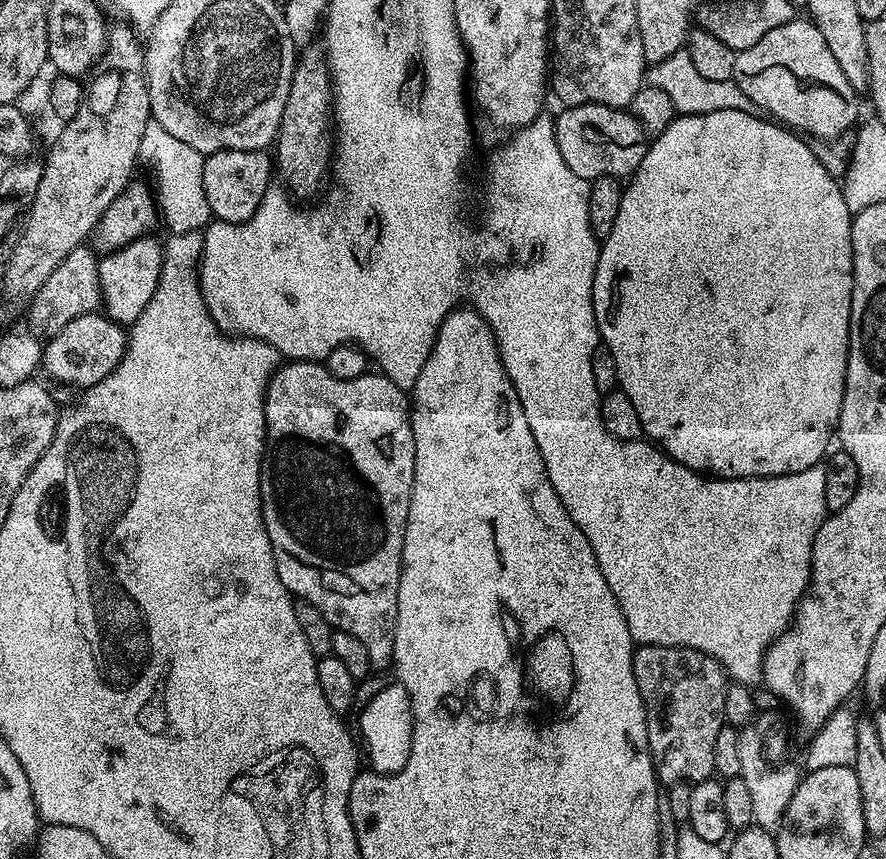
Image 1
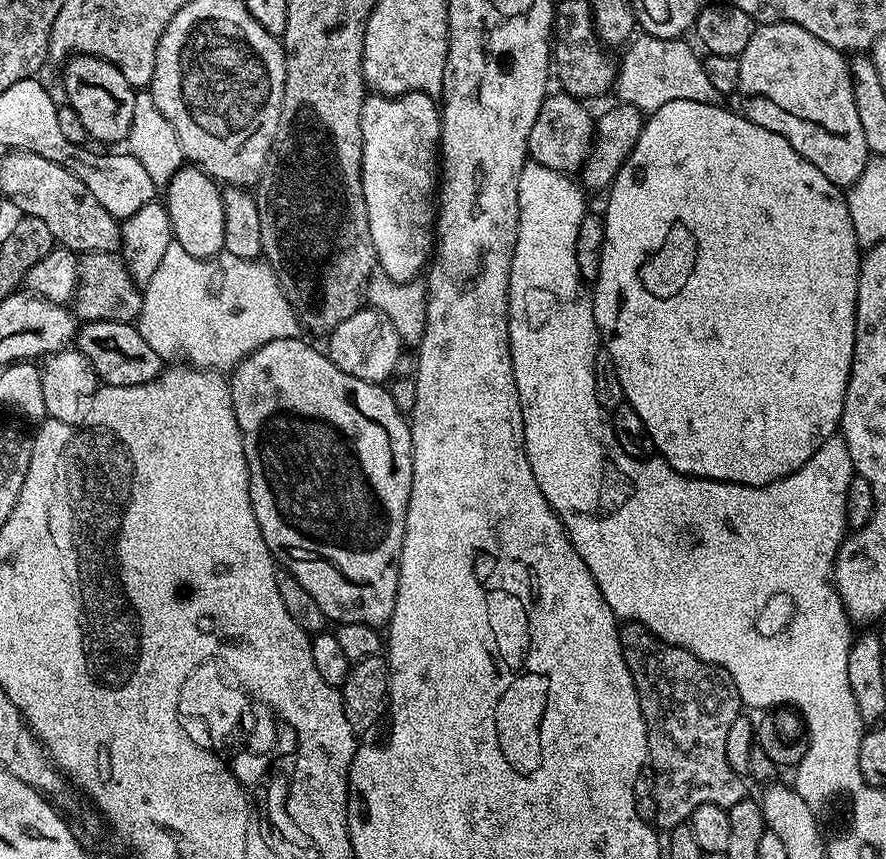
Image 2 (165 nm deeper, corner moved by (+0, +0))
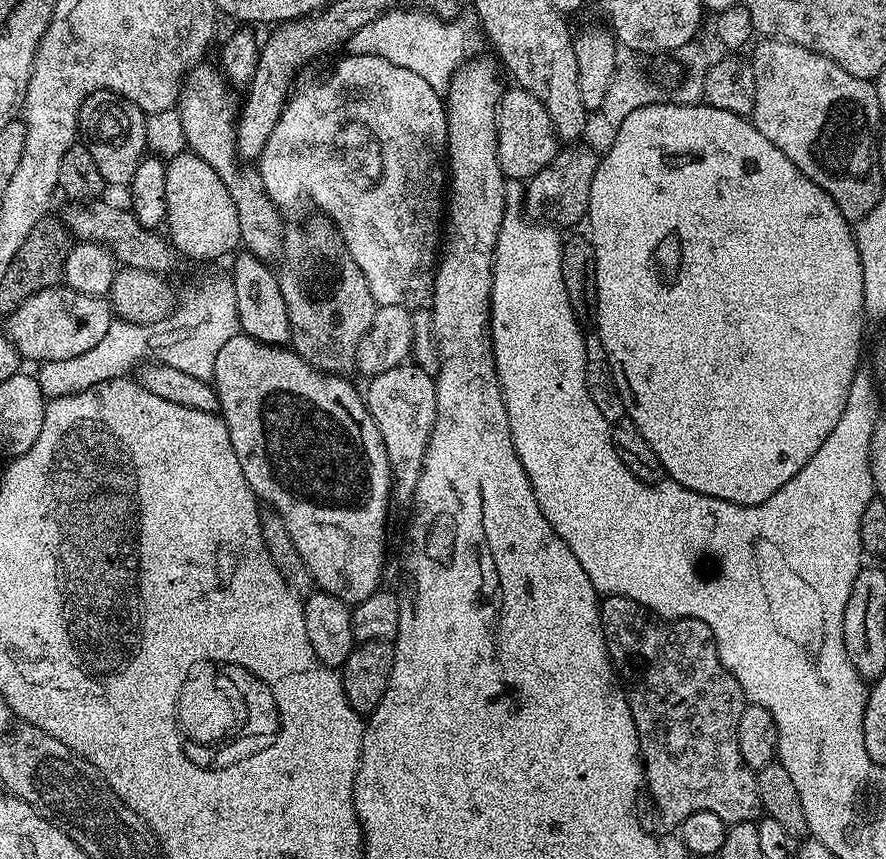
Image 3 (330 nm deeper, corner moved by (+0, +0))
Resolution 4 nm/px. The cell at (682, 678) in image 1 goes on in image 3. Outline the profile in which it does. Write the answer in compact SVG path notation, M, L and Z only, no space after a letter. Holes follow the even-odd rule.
M625 596L603 597L600 621L612 667L628 694L630 714L640 739L646 792L652 795L656 812L660 815L655 831L660 834L675 833L680 824L686 822L690 814L698 814L698 810L718 814L718 818L729 826L747 820L755 821L762 812L756 773L746 766L742 750L738 750L738 718L742 718L746 703L744 691L734 674L722 666L716 649L716 635L710 626L697 620L664 620L646 606Z

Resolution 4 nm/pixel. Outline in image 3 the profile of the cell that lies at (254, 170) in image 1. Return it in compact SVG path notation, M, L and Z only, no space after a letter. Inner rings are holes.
M247 250L241 251L236 258L232 264L230 279L240 319L240 332L263 344L287 345L292 339L292 331L286 310L286 298L282 298L279 275L273 269L271 272L268 269L271 267L265 261L251 256Z

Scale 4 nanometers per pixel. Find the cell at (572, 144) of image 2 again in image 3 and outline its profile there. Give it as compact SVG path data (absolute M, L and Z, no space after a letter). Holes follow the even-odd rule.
M512 86L509 92L507 89L500 97L496 133L498 134L498 162L509 181L527 182L531 180L534 174L538 174L538 170L545 168L558 155L556 131L550 122L550 114L546 112L546 106L542 106L542 102L534 98L534 94L530 94L519 86Z

